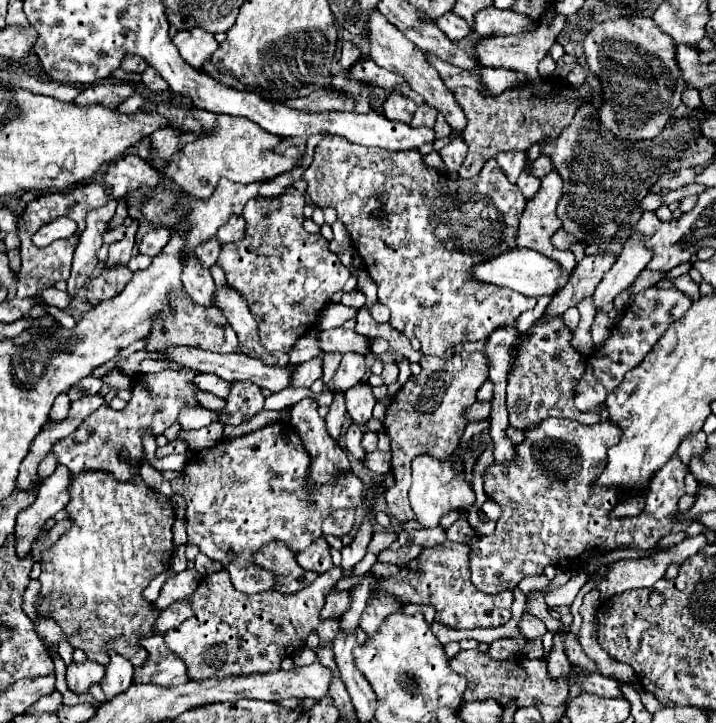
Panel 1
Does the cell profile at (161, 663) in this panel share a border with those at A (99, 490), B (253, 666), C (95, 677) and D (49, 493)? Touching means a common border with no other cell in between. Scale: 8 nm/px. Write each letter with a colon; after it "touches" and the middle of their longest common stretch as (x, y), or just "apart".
A: touches (145, 649)
B: touches (177, 655)
C: apart
D: apart

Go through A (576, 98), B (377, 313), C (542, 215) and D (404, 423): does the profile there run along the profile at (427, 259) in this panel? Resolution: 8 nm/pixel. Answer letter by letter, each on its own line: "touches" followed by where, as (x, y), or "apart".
A: touches (479, 170)
B: touches (387, 307)
C: touches (518, 224)
D: touches (453, 345)

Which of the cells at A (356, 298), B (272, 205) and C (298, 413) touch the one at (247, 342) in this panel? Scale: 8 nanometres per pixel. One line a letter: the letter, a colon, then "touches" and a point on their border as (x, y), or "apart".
A: apart
B: touches (254, 320)
C: apart

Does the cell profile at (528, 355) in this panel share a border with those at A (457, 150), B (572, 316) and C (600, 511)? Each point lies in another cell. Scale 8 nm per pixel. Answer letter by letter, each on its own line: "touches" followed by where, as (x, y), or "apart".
A: apart
B: touches (564, 325)
C: touches (564, 418)

